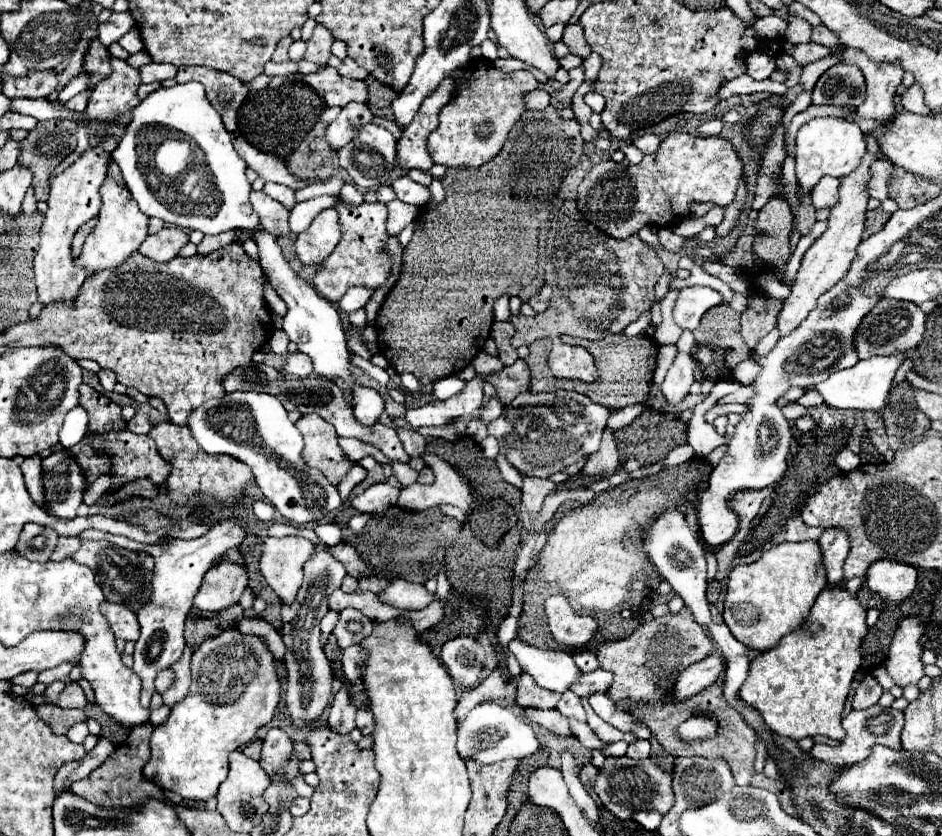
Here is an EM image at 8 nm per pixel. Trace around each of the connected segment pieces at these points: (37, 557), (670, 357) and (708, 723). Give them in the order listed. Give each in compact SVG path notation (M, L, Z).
M27 523L23 527L23 533L19 537L19 545L15 547L19 553L23 553L27 559L33 561L49 561L49 555L55 549L57 533L51 527L43 527L37 523Z
M663 345L657 353L657 367L655 367L655 373L653 373L653 385L661 387L663 379L665 379L665 373L669 371L669 367L673 365L675 361L675 355L677 355L677 345Z
M691 717L685 721L685 725L679 727L679 735L683 739L703 739L703 737L713 737L715 735L715 721L709 717Z

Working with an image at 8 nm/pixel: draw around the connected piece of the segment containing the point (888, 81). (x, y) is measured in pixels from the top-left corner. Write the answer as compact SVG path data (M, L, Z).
M845 49L843 63L857 65L865 75L865 101L857 107L863 117L871 117L877 121L891 121L895 117L895 89L901 83L903 69L899 63L889 61L871 61L867 53L859 49Z

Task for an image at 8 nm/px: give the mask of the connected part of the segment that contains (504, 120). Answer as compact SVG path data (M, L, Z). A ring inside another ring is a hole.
M475 59L469 67L469 85L441 109L439 127L427 139L427 151L437 165L445 167L481 167L503 147L511 127L525 113L523 97L539 89L531 71L503 73L487 59Z

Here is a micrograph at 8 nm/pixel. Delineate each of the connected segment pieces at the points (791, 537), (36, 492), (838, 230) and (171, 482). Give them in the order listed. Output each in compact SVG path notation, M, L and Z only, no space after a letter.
M793 517L787 521L787 541L807 541L807 539L813 539L817 541L823 533L823 527L807 527L803 523L801 517Z
M33 455L33 457L27 457L21 465L21 471L23 471L23 477L25 477L25 485L29 489L29 495L33 497L35 503L43 505L43 483L41 483L41 457L39 455Z
M865 135L867 139L867 153L861 159L861 165L847 177L841 177L841 187L839 187L839 203L831 209L829 221L827 221L827 231L807 249L803 261L801 261L801 269L797 273L797 281L793 285L793 291L789 295L789 299L783 303L783 309L779 313L779 331L781 335L791 333L795 327L801 325L801 321L809 315L809 311L817 305L817 299L829 291L839 279L845 277L845 273L851 267L851 261L855 257L855 249L859 245L859 241L863 239L863 227L865 227L865 211L867 211L867 193L865 193L865 183L871 177L869 175L869 167L871 163L877 159L875 153L879 151L879 145L873 137Z
M159 423L149 431L149 437L157 443L157 449L159 449L161 457L165 461L171 461L171 465L173 465L173 469L169 473L169 479L167 479L171 501L185 503L193 493L201 491L201 493L217 497L223 503L235 505L237 501L241 501L243 491L249 489L251 483L255 481L255 477L251 477L251 471L247 469L247 465L243 465L241 461L235 461L233 457L227 457L227 455L205 453L191 439L189 429L185 429L185 427L179 427L179 425L173 425L173 423Z

